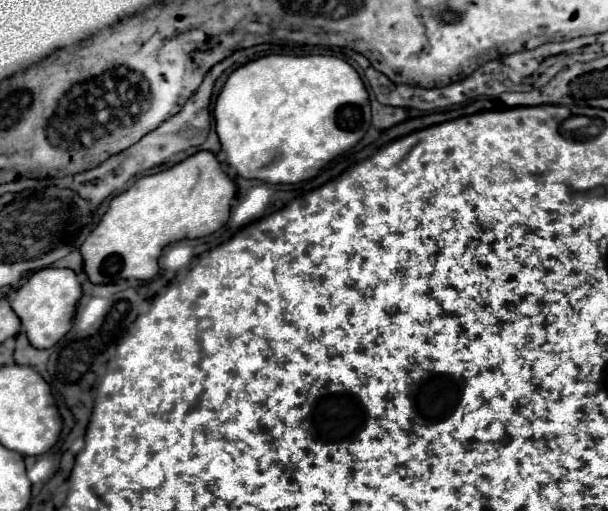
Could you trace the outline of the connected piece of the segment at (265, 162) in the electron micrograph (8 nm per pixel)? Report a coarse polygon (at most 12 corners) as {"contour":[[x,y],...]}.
{"contour":[[331,55],[235,69],[213,119],[243,179],[301,183],[369,129]]}

